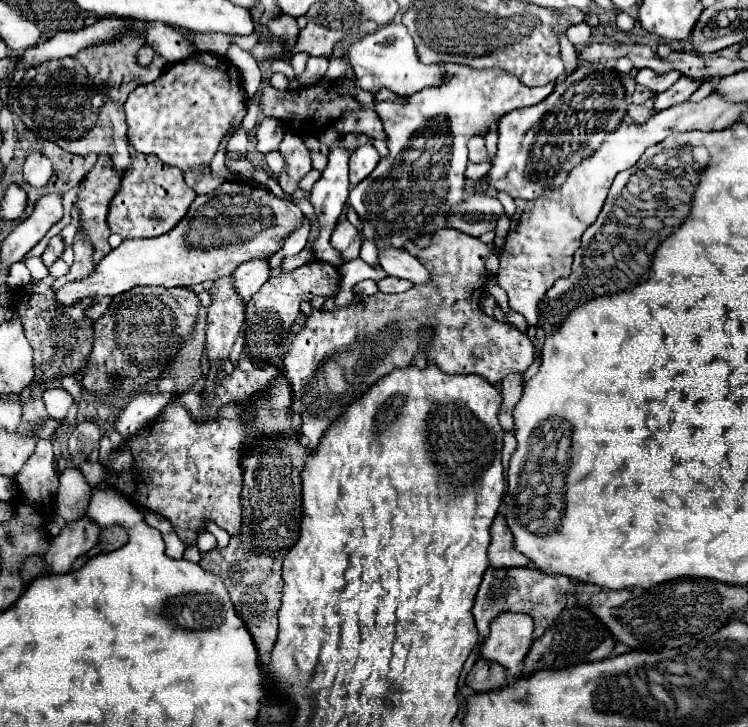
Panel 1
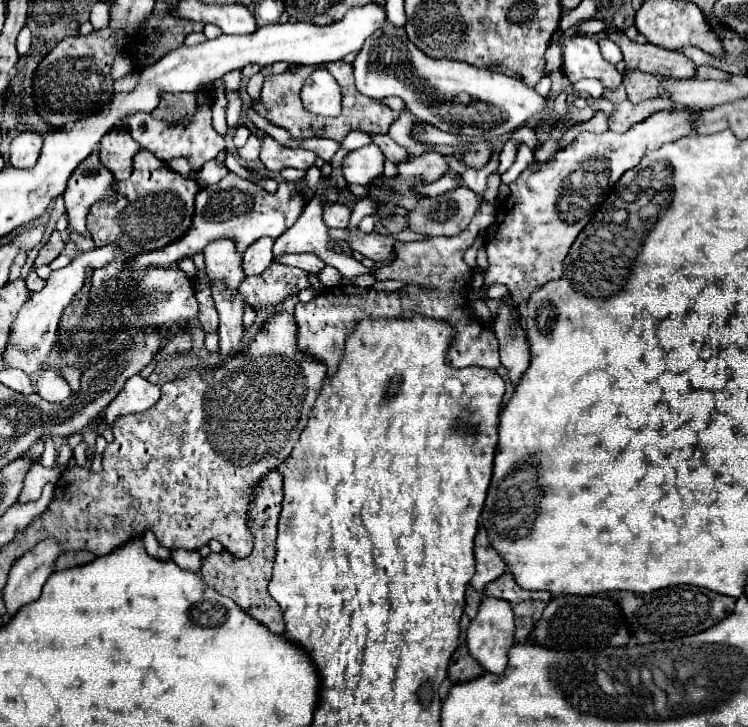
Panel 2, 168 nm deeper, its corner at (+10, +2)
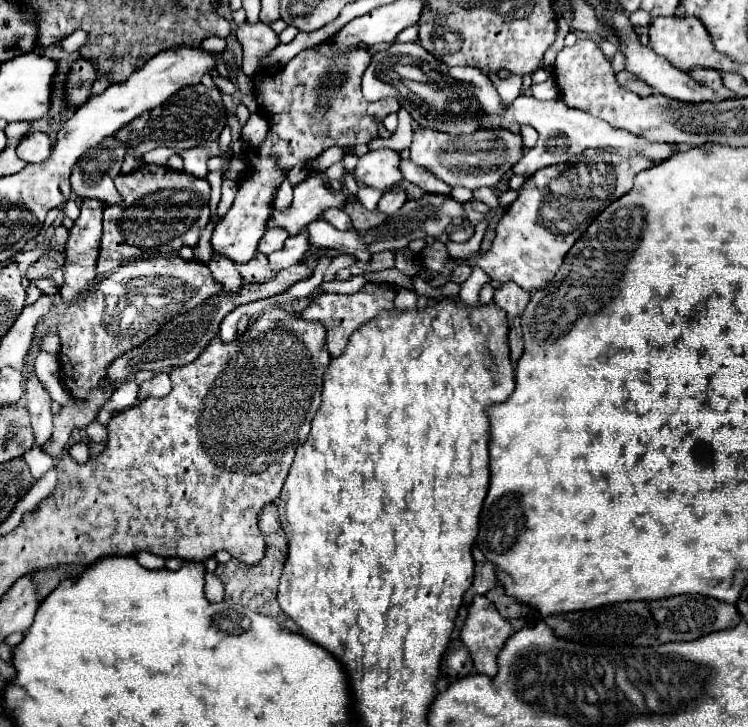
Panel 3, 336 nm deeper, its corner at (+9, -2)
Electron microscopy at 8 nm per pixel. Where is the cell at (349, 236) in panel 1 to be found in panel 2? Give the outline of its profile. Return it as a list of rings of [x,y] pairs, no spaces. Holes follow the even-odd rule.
[[[328,204],[324,206],[324,222],[328,228],[346,228],[350,220],[350,208],[344,204]]]

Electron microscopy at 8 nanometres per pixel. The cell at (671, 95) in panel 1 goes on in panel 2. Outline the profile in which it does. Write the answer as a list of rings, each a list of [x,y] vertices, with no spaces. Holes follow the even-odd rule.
[[[698,66],[694,80],[704,80],[704,78],[716,78],[718,80],[718,78],[728,78],[728,74],[718,70],[718,68],[712,68],[712,66]]]

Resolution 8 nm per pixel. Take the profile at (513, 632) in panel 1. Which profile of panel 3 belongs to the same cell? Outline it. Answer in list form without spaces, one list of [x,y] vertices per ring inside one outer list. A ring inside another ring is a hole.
[[[485,596],[473,598],[469,616],[461,628],[461,640],[469,648],[479,674],[497,674],[497,654],[511,634],[511,624],[497,614],[495,606]]]

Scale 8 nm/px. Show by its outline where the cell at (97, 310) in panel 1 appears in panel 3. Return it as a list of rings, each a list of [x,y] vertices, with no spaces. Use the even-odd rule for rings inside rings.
[[[143,164],[131,174],[117,174],[115,186],[121,194],[121,204],[131,206],[115,204],[103,212],[103,238],[97,260],[97,272],[101,274],[151,252],[171,254],[181,246],[195,246],[201,228],[209,222],[211,186],[205,178],[193,178],[167,166]]]

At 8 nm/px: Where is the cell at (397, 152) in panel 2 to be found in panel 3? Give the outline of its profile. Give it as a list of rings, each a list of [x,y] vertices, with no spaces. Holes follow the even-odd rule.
[[[401,160],[401,174],[407,182],[419,186],[421,190],[425,190],[429,194],[445,194],[451,198],[451,186],[447,186],[439,178],[433,178],[433,174],[429,170],[423,170],[421,166],[413,164],[411,160]]]

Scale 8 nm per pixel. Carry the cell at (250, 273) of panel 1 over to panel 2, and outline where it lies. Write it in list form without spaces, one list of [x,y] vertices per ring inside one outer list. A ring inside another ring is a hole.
[[[260,238],[256,240],[246,252],[244,252],[244,260],[242,260],[242,268],[244,274],[260,274],[264,272],[270,262],[272,262],[272,238]]]

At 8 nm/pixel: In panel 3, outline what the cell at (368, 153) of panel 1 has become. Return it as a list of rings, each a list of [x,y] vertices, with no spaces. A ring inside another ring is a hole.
[[[371,150],[359,158],[359,164],[353,174],[365,186],[387,190],[403,178],[399,172],[399,160],[401,156],[395,150]]]

